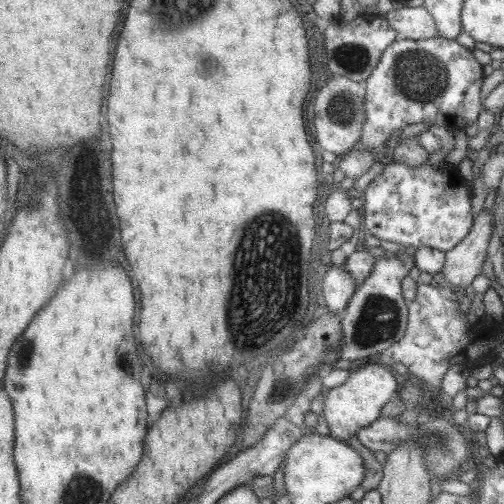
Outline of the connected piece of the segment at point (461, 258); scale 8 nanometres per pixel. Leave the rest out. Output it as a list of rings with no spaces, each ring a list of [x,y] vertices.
[[[481,209],[467,234],[451,250],[444,252],[444,267],[440,272],[451,286],[470,292],[470,282],[481,273],[493,225],[489,210]]]

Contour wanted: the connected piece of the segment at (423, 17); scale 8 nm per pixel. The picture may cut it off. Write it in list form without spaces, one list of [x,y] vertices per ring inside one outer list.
[[[422,6],[393,9],[383,17],[400,38],[421,40],[439,36],[430,12]]]

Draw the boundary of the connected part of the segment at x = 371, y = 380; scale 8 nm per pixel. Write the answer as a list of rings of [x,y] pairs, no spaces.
[[[365,364],[361,368],[350,370],[350,374],[345,383],[329,390],[324,397],[323,414],[325,424],[329,428],[329,437],[344,441],[371,422],[377,420],[383,406],[397,396],[397,385],[399,377],[392,369],[381,364]]]

